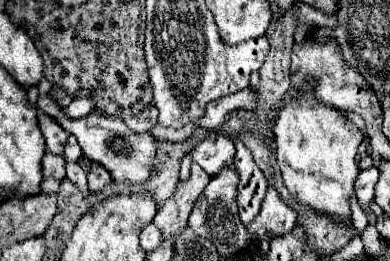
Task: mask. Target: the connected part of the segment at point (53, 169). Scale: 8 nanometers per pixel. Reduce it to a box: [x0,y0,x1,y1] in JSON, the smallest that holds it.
[43,154,65,180]

